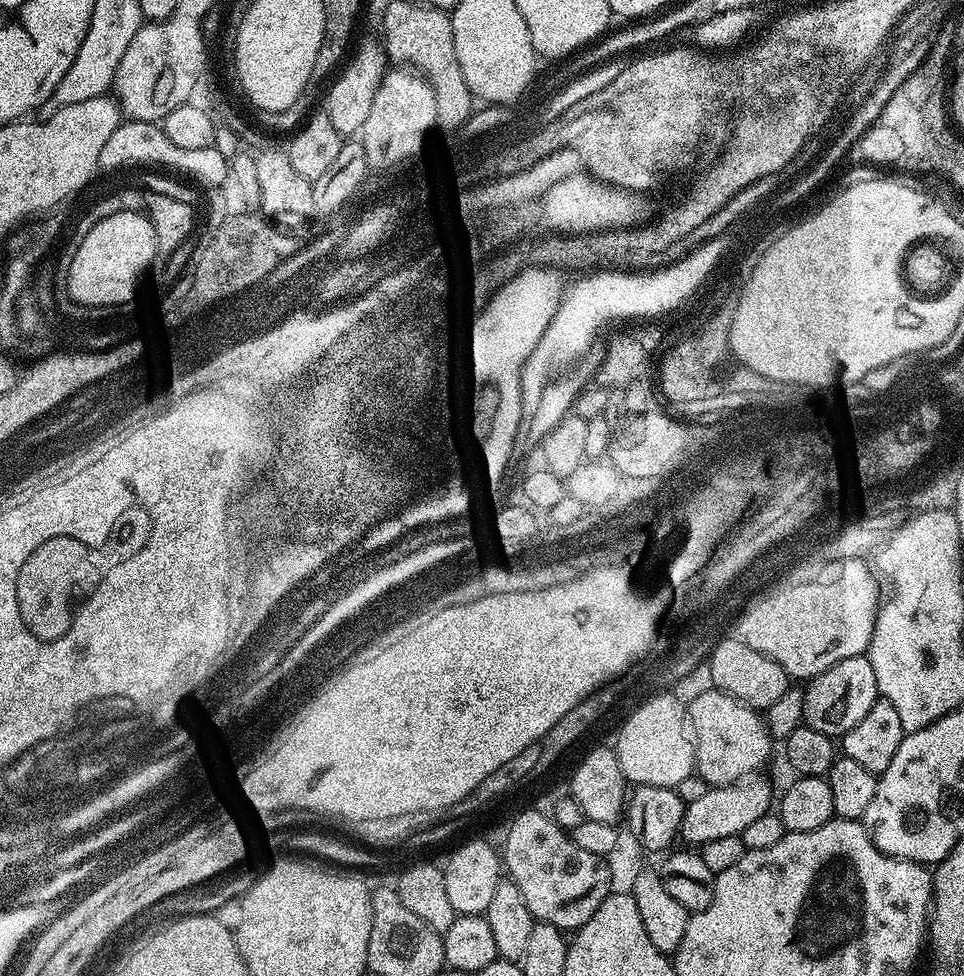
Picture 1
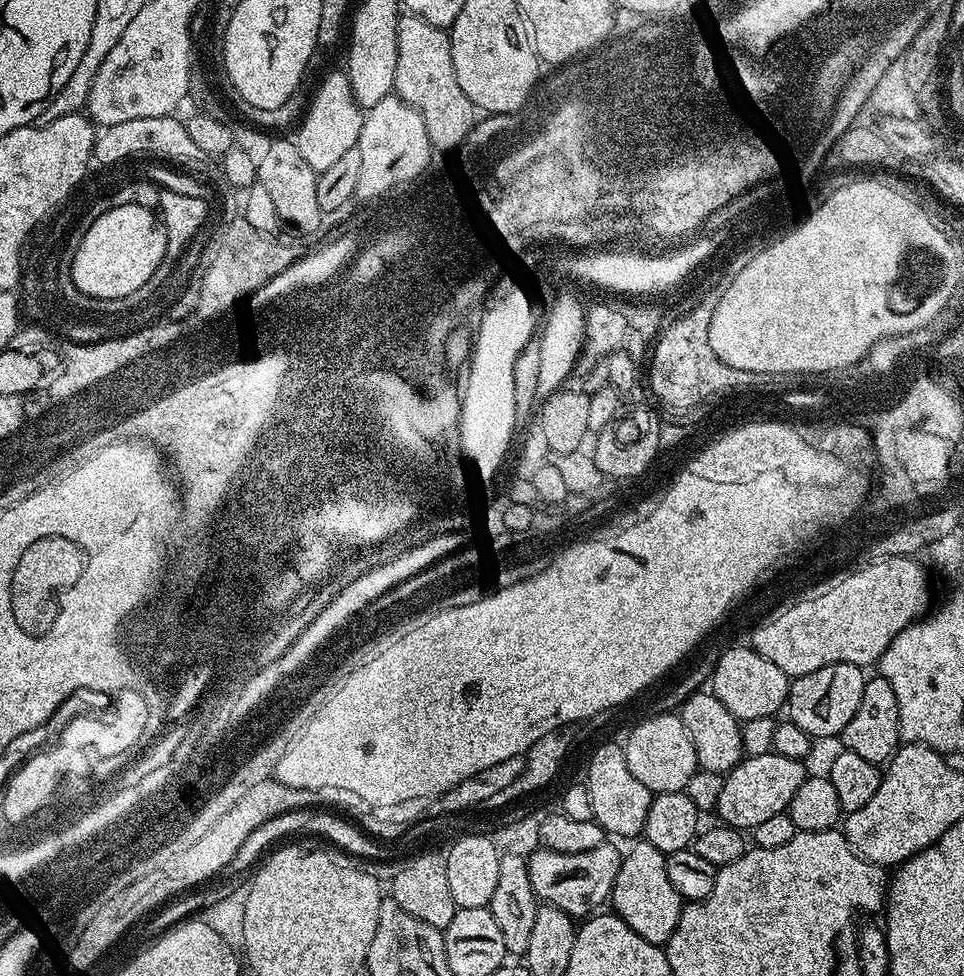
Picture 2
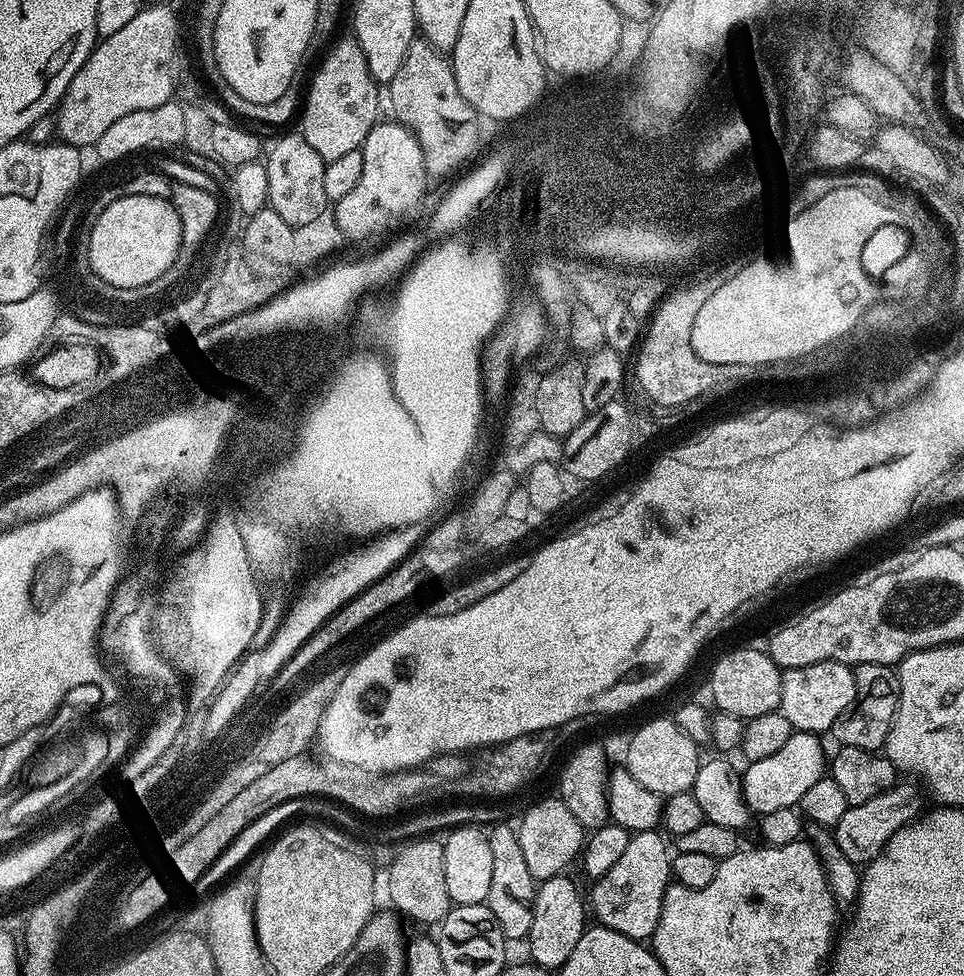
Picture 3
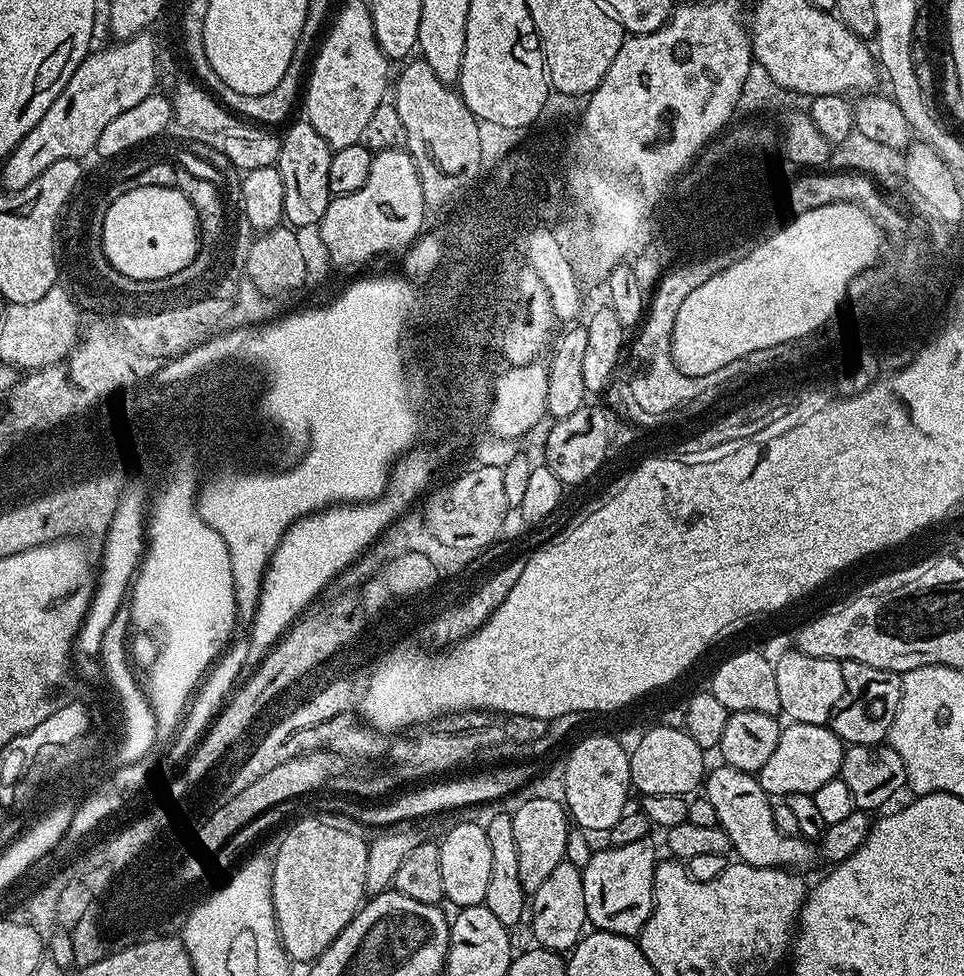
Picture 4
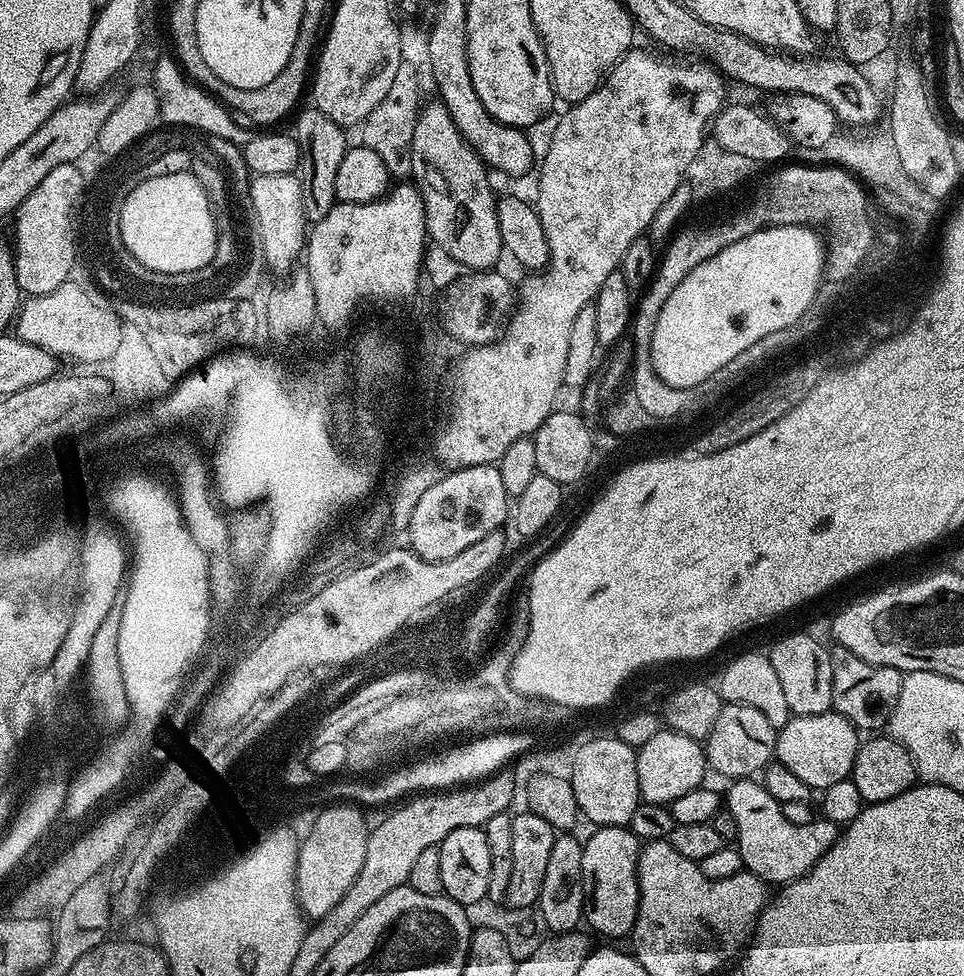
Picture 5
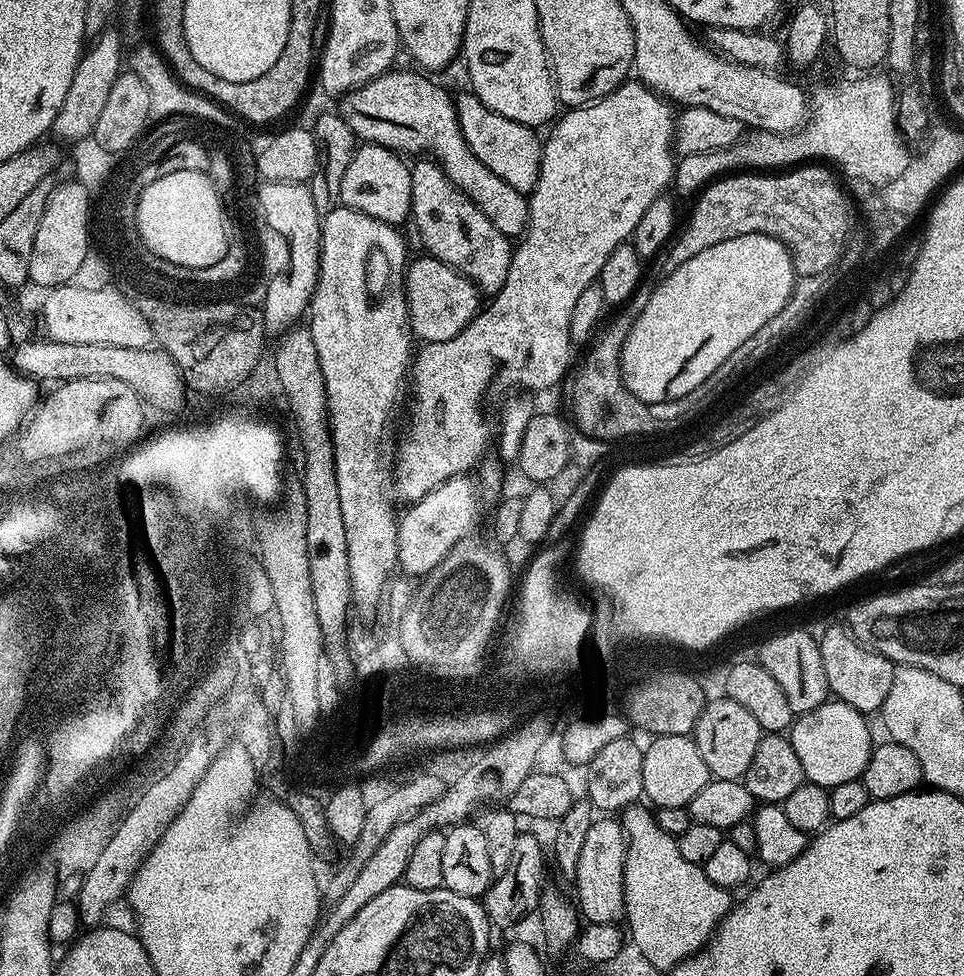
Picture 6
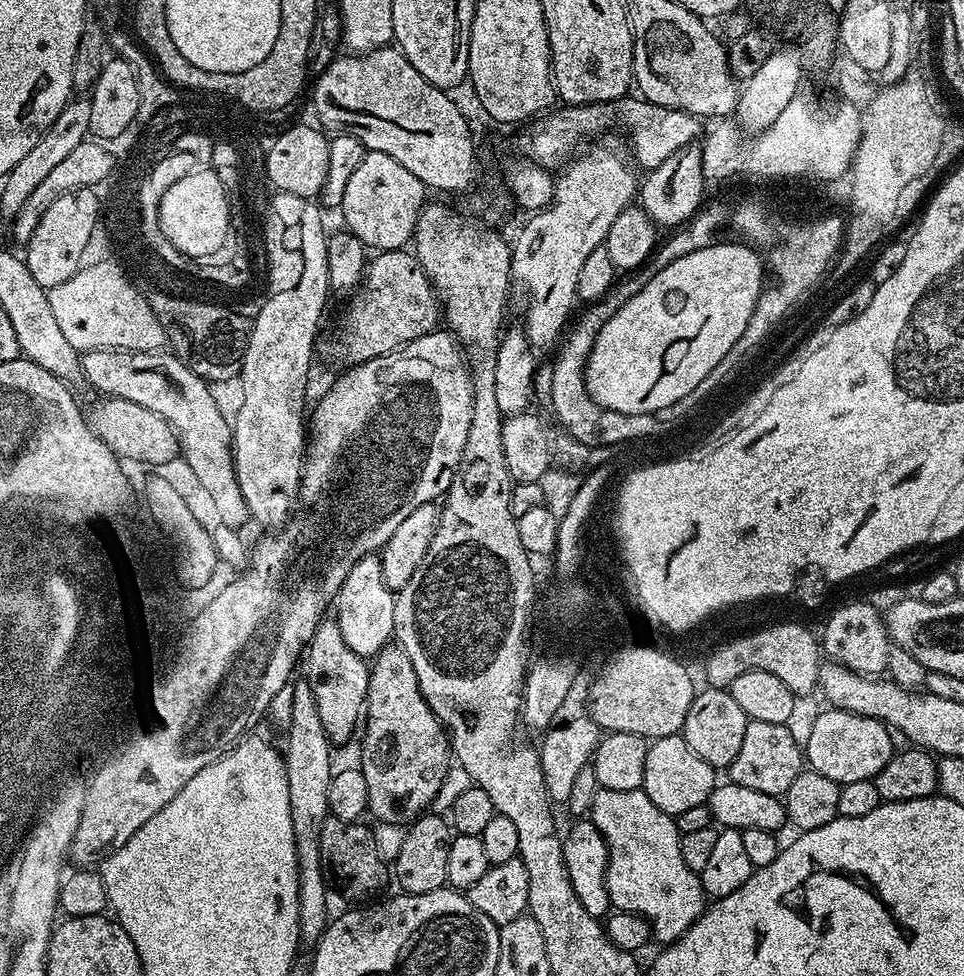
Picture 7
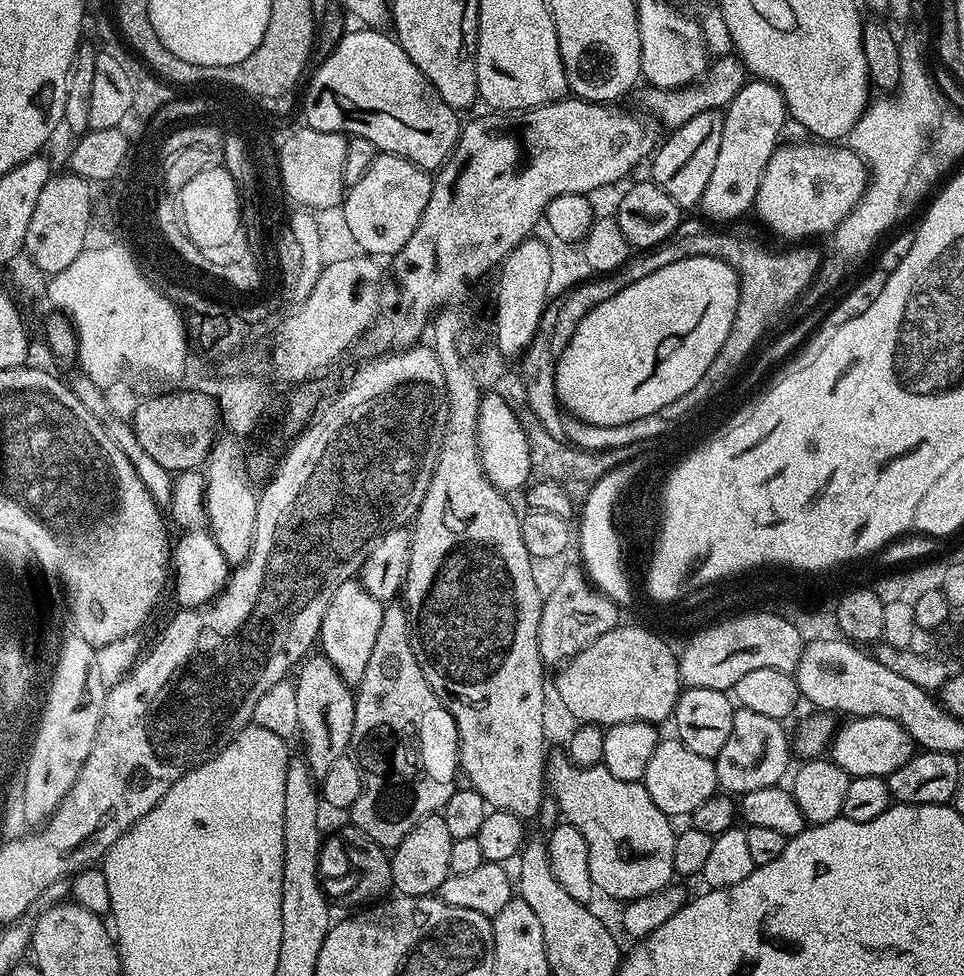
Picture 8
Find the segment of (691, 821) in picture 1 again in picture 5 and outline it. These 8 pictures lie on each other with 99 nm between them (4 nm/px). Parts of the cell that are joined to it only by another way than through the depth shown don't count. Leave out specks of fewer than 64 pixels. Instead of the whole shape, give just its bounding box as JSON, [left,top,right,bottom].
[775,711,862,790]

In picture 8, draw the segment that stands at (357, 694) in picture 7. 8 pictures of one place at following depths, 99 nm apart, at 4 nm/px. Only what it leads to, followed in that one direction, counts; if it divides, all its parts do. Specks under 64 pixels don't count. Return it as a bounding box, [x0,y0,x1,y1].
[294,654,358,782]

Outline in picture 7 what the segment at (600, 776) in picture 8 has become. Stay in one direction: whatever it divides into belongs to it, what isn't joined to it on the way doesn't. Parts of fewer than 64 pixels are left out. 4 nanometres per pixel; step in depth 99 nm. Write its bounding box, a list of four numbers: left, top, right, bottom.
[590,788,706,946]

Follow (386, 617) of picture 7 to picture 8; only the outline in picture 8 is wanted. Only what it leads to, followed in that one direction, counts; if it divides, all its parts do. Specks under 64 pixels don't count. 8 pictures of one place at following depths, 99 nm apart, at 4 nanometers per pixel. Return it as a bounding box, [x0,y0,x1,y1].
[319,579,385,686]

